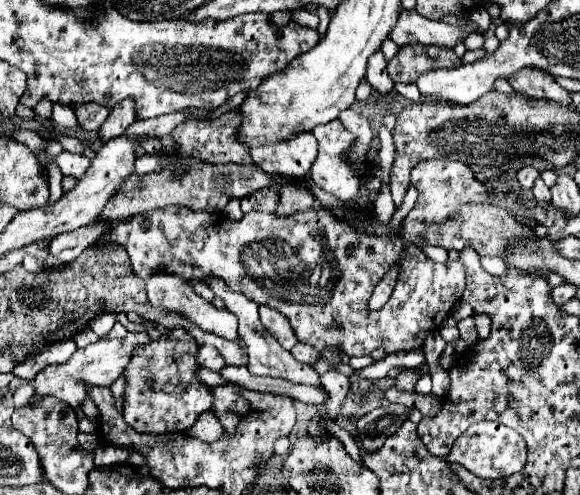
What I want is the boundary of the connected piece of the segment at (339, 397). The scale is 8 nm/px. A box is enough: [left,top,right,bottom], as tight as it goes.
[321,371,349,419]

